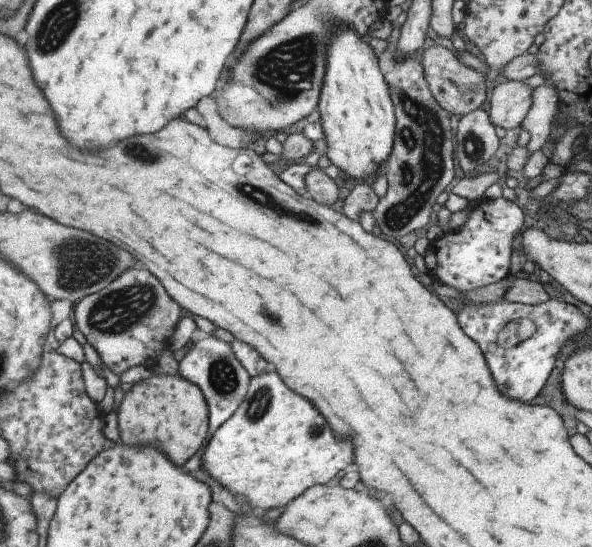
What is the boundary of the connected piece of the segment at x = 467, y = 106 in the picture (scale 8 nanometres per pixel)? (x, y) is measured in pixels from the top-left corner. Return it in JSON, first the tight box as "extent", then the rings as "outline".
{"extent":[420,42,488,115],"outline":[[[428,42],[421,50],[420,63],[429,94],[433,100],[450,115],[466,115],[480,109],[486,102],[488,87],[484,84],[482,73],[467,68],[450,50]]]}

